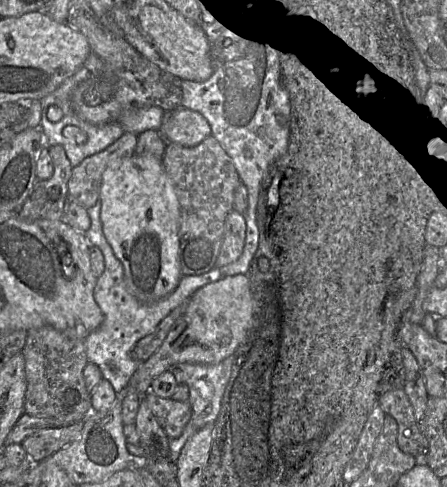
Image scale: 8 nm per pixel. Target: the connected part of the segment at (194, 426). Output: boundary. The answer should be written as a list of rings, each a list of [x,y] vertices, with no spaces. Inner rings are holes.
[[[232,354],[216,364],[199,364],[199,363],[180,363],[172,366],[169,370],[174,374],[177,382],[186,384],[189,389],[188,402],[191,406],[191,418],[185,426],[180,437],[170,439],[169,449],[171,459],[176,460],[181,452],[182,447],[187,440],[198,430],[208,423],[214,423],[220,412],[222,398],[226,386],[231,377],[232,368],[235,362],[235,355]]]

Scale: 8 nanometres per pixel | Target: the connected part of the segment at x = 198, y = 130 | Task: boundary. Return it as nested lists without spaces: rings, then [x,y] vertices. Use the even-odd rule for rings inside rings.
[[[188,108],[174,110],[166,120],[164,129],[159,129],[158,131],[164,133],[167,142],[176,143],[185,147],[196,146],[211,135],[211,127],[207,120],[199,112]]]

